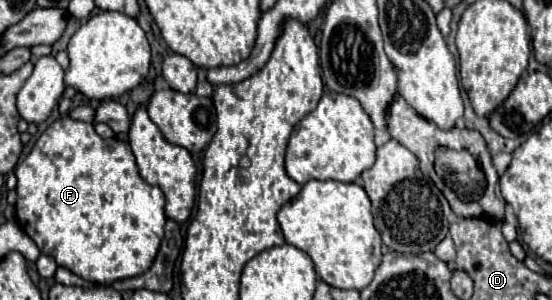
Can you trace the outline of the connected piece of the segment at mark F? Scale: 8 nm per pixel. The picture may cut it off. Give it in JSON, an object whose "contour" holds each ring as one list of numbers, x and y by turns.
{"contour":[[66,116,42,132,30,154,18,164,16,178,16,222,36,242,42,254,54,256,58,266,100,284,140,276,152,266,164,238,166,200,158,186,150,186,140,178,128,142,100,138,94,132,94,124]]}

